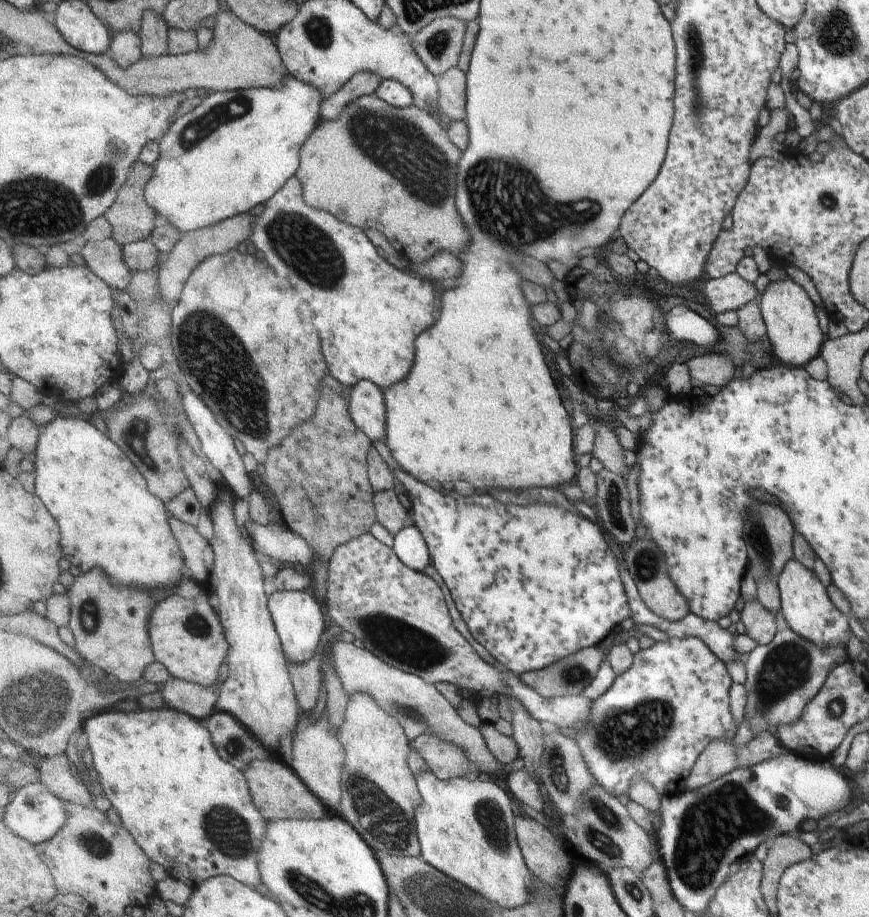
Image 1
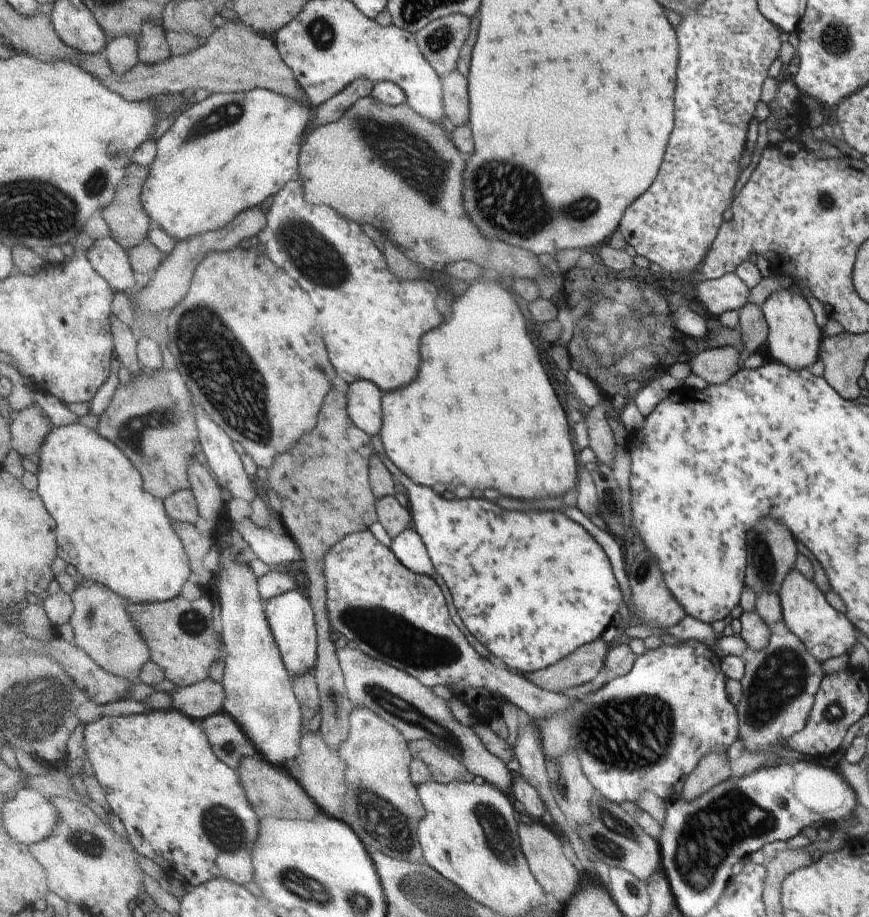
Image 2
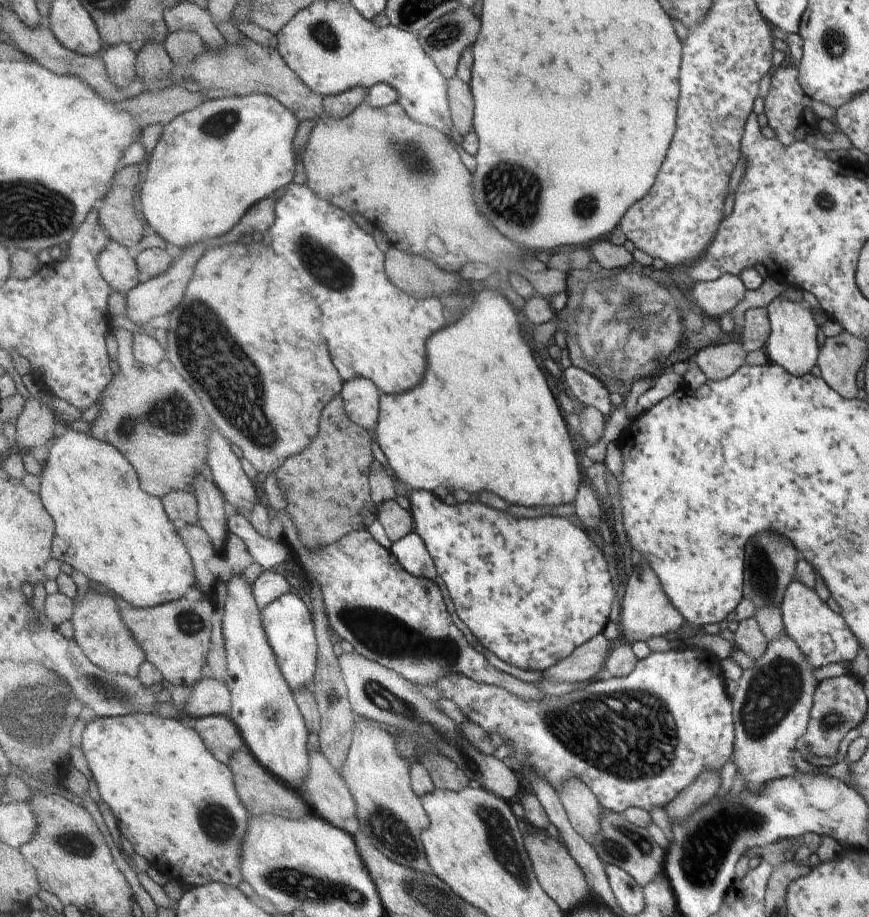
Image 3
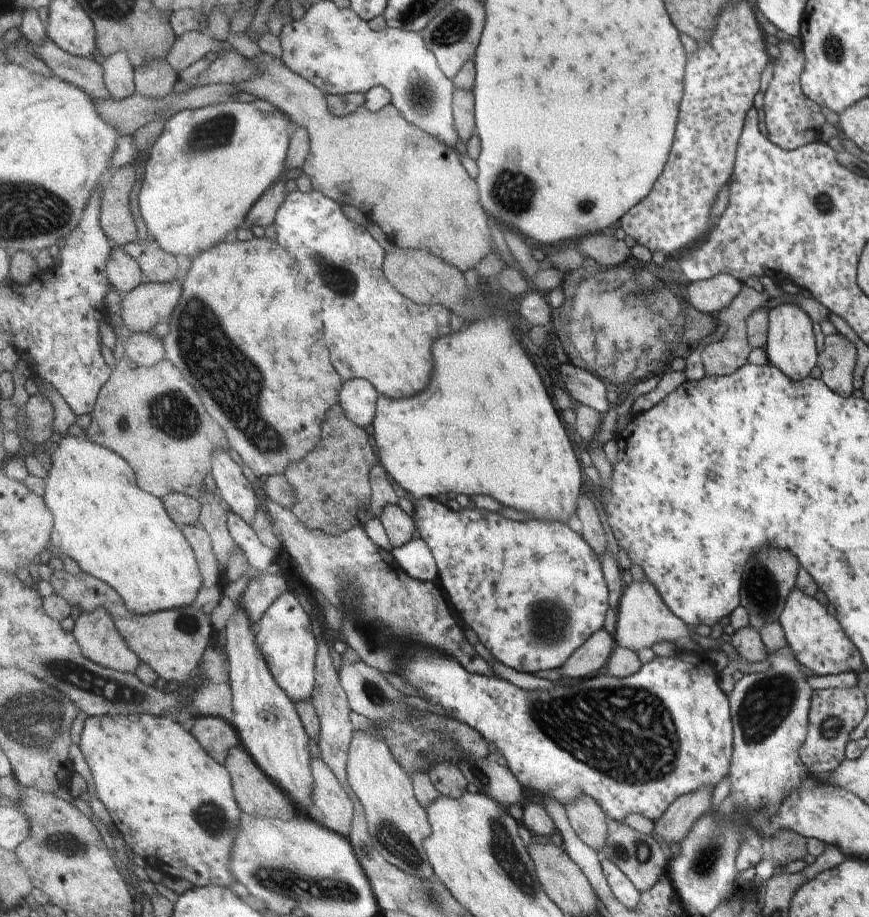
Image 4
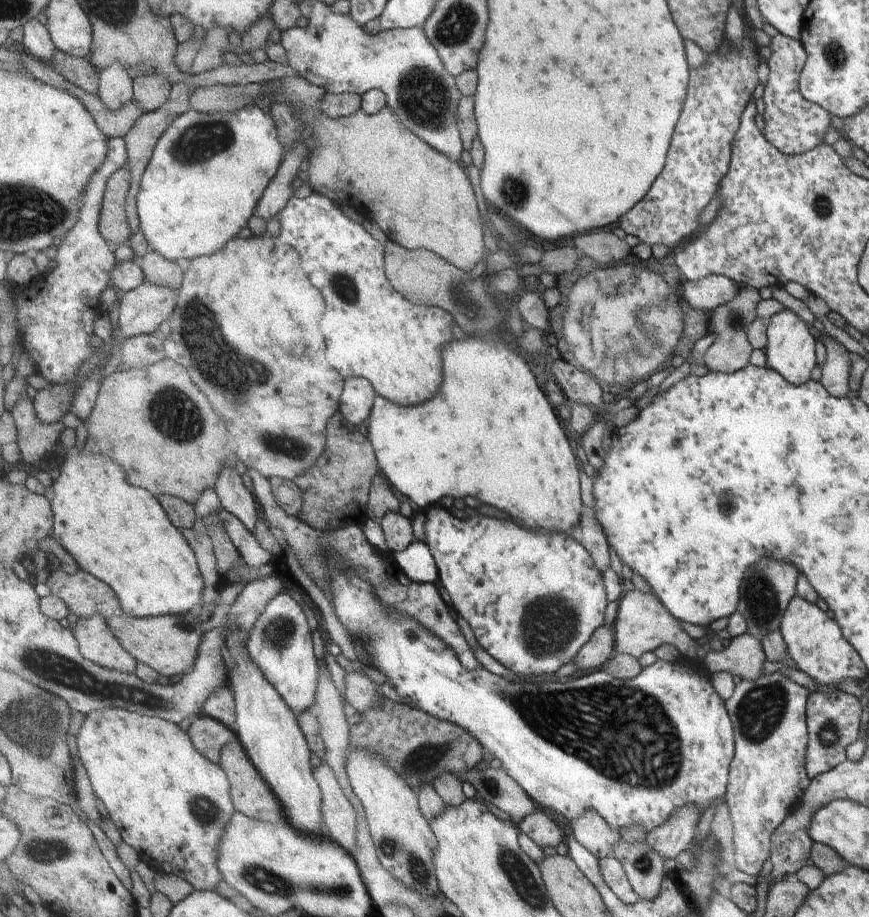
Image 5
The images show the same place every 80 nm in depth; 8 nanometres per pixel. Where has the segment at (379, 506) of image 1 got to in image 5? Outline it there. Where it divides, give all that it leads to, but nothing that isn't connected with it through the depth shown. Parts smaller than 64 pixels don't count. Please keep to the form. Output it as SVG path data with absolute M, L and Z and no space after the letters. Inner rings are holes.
M387 513L380 525L384 532L388 550L393 553L403 552L416 542L411 520L401 513Z

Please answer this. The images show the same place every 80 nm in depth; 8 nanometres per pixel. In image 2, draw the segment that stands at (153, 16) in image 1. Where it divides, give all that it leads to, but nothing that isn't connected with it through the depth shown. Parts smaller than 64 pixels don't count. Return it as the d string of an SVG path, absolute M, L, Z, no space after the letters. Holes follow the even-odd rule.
M146 23L142 39L138 43L140 62L144 65L158 65L172 57L170 44L163 26Z

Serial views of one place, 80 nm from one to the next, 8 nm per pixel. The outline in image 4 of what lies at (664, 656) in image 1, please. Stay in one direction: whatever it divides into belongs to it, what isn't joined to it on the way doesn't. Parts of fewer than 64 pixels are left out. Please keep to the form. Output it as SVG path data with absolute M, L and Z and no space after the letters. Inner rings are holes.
M407 645L404 655L400 658L397 674L412 686L423 702L439 704L448 715L453 719L469 725L471 728L478 730L487 742L493 742L497 752L507 760L507 766L515 775L515 778L527 788L539 792L543 797L549 797L559 801L564 805L571 805L579 797L588 795L593 797L605 811L611 822L621 823L629 814L635 812L649 818L652 822L657 822L683 795L694 793L702 787L713 787L723 780L723 776L729 773L730 761L733 757L733 723L730 721L729 702L725 698L715 680L715 667L710 663L708 652L701 655L679 653L675 659L657 657L650 663L642 665L642 669L633 676L620 679L607 674L600 674L595 677L581 680L581 682L570 684L556 684L550 689L527 690L511 684L508 680L502 679L497 675L480 675L468 671L457 659L447 655L437 655L431 648L431 653L427 652L419 645Z

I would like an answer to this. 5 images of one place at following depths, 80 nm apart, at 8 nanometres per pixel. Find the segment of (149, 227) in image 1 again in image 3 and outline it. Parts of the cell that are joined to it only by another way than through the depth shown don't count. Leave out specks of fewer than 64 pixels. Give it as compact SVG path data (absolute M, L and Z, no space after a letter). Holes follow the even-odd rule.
M138 165L123 166L114 178L114 184L98 207L100 224L108 230L111 240L131 252L143 238L144 224L137 218L135 188L141 180Z

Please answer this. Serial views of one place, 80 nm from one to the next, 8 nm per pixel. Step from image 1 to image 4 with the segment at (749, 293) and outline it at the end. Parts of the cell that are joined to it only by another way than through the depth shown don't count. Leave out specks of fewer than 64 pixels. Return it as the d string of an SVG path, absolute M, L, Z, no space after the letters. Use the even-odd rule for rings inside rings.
M719 273L713 278L689 283L687 289L689 305L693 305L706 317L726 309L736 297L742 283L730 274Z

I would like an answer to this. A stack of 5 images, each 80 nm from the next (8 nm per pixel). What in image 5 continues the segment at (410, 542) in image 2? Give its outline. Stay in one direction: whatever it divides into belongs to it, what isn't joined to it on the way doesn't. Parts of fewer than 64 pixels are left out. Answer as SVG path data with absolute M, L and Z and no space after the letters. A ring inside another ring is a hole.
M415 542L407 550L394 553L394 560L413 582L435 584L440 581L434 554L426 543Z

